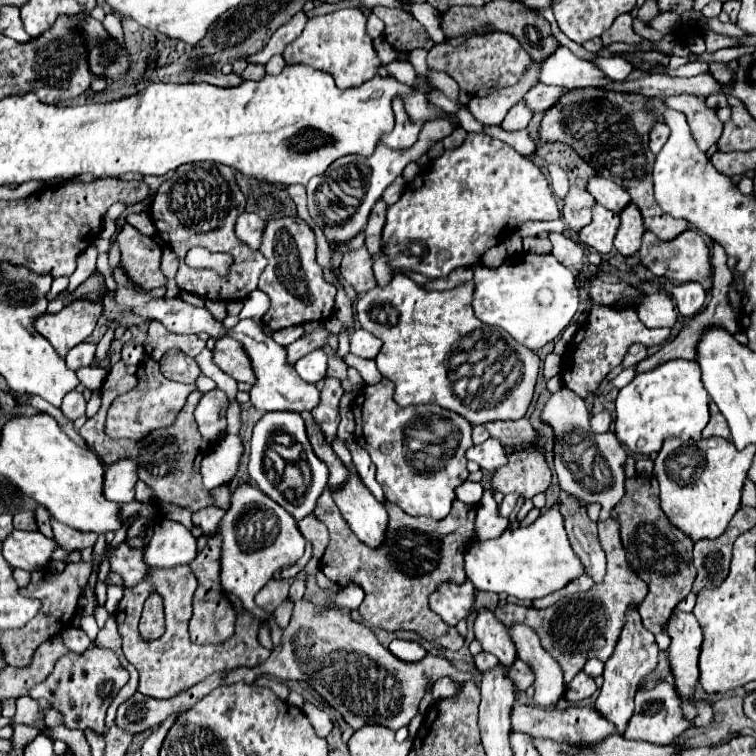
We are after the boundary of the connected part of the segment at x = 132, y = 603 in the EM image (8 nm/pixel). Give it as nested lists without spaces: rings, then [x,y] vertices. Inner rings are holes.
[[[176,565],[176,569],[148,569],[150,573],[134,585],[132,589],[124,589],[124,597],[116,609],[116,623],[122,635],[122,649],[126,659],[138,669],[140,673],[140,687],[138,691],[148,697],[156,699],[170,699],[184,689],[200,683],[208,675],[216,671],[228,671],[236,667],[254,667],[268,659],[270,651],[258,643],[258,629],[262,625],[260,619],[252,617],[246,609],[236,617],[236,631],[232,637],[218,645],[194,645],[190,641],[188,623],[192,617],[192,595],[198,585],[190,565]],[[152,591],[158,591],[164,599],[166,609],[166,633],[156,641],[144,641],[138,631],[138,621],[142,615],[144,601],[150,597]]]

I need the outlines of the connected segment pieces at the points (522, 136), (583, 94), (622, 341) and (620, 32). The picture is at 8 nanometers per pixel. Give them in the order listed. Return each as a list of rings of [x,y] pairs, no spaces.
[[[485,126],[483,132],[490,135],[492,138],[511,145],[523,156],[532,155],[537,148],[536,142],[530,138],[526,129],[516,132],[507,132],[500,126]]]
[[[598,87],[576,89],[570,91],[556,107],[546,111],[540,137],[544,141],[562,141],[570,145],[598,171],[600,177],[624,187],[630,193],[632,203],[642,211],[646,229],[662,241],[672,241],[688,229],[688,221],[674,219],[656,205],[652,193],[654,153],[648,147],[648,133],[656,121],[656,115],[646,111],[644,105],[646,99],[642,95],[602,91]]]
[[[592,305],[592,311],[588,315],[586,325],[582,325],[578,329],[578,333],[574,335],[574,339],[568,345],[568,351],[564,355],[564,365],[562,365],[562,385],[574,393],[578,393],[578,397],[586,399],[588,395],[592,395],[598,385],[602,383],[602,379],[622,363],[628,347],[632,343],[642,343],[642,345],[650,345],[650,347],[660,347],[664,345],[664,341],[670,337],[670,329],[648,329],[642,325],[642,321],[638,319],[634,307],[608,307],[608,305]]]
[[[620,15],[614,25],[602,35],[604,47],[612,45],[612,43],[628,43],[628,45],[640,45],[644,41],[644,37],[636,35],[632,29],[632,17],[630,15]]]

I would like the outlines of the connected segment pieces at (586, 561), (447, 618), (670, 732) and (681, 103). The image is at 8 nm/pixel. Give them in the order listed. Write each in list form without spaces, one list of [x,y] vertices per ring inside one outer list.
[[[560,491],[558,501],[560,501],[560,513],[564,517],[566,533],[570,537],[570,545],[574,553],[580,557],[584,571],[596,583],[600,583],[606,575],[606,557],[598,541],[596,523],[588,519],[586,505],[574,499],[572,495],[566,495],[564,491]]]
[[[466,579],[462,585],[458,583],[440,583],[436,591],[430,595],[430,609],[450,627],[456,627],[460,619],[466,619],[472,611],[472,605],[476,601],[476,587]]]
[[[660,683],[652,691],[638,691],[636,693],[636,711],[628,723],[628,729],[624,733],[626,739],[630,741],[646,741],[654,745],[670,745],[682,731],[690,729],[688,721],[682,717],[682,707],[680,707],[680,697],[670,683]]]
[[[674,95],[674,97],[666,97],[664,105],[668,109],[676,109],[676,111],[686,113],[688,125],[692,129],[698,149],[708,151],[712,145],[718,143],[718,139],[722,135],[722,121],[718,119],[714,109],[706,107],[706,97]]]

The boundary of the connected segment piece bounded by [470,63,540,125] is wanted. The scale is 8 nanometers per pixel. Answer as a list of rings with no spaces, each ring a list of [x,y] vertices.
[[[532,63],[526,71],[526,75],[522,77],[522,81],[518,85],[512,87],[504,87],[498,89],[496,93],[484,95],[484,97],[472,97],[470,101],[470,113],[484,125],[500,125],[508,113],[508,109],[524,97],[524,93],[536,85],[536,75],[538,75],[540,63]]]

